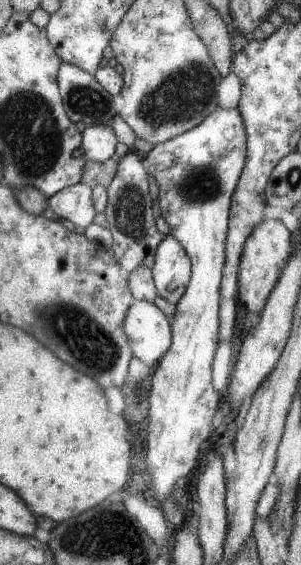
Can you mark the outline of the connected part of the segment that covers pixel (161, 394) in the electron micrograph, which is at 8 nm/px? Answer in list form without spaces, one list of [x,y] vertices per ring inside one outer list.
[[[217,106],[203,122],[172,139],[157,143],[148,153],[143,155],[147,162],[149,176],[155,179],[158,192],[157,204],[160,217],[169,226],[168,234],[180,241],[184,251],[192,259],[192,279],[188,288],[175,304],[171,316],[170,347],[156,363],[151,376],[151,387],[148,396],[149,430],[147,430],[147,452],[143,460],[143,471],[147,471],[150,479],[151,496],[159,503],[171,490],[173,482],[195,466],[199,446],[211,434],[211,418],[215,414],[219,394],[211,386],[211,360],[217,340],[217,310],[220,310],[219,280],[223,266],[223,250],[225,250],[225,232],[227,230],[227,214],[229,214],[229,198],[239,182],[240,172],[246,159],[246,132],[244,121],[239,110],[222,109]]]

